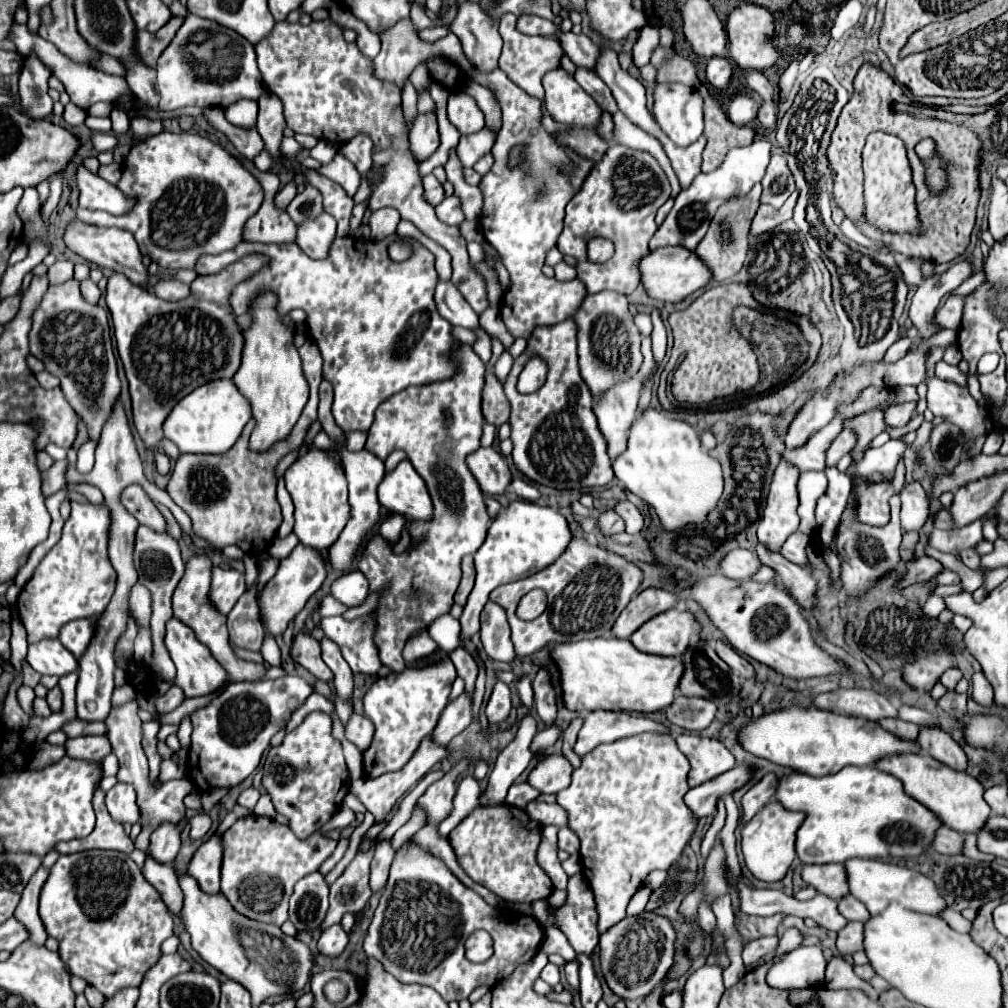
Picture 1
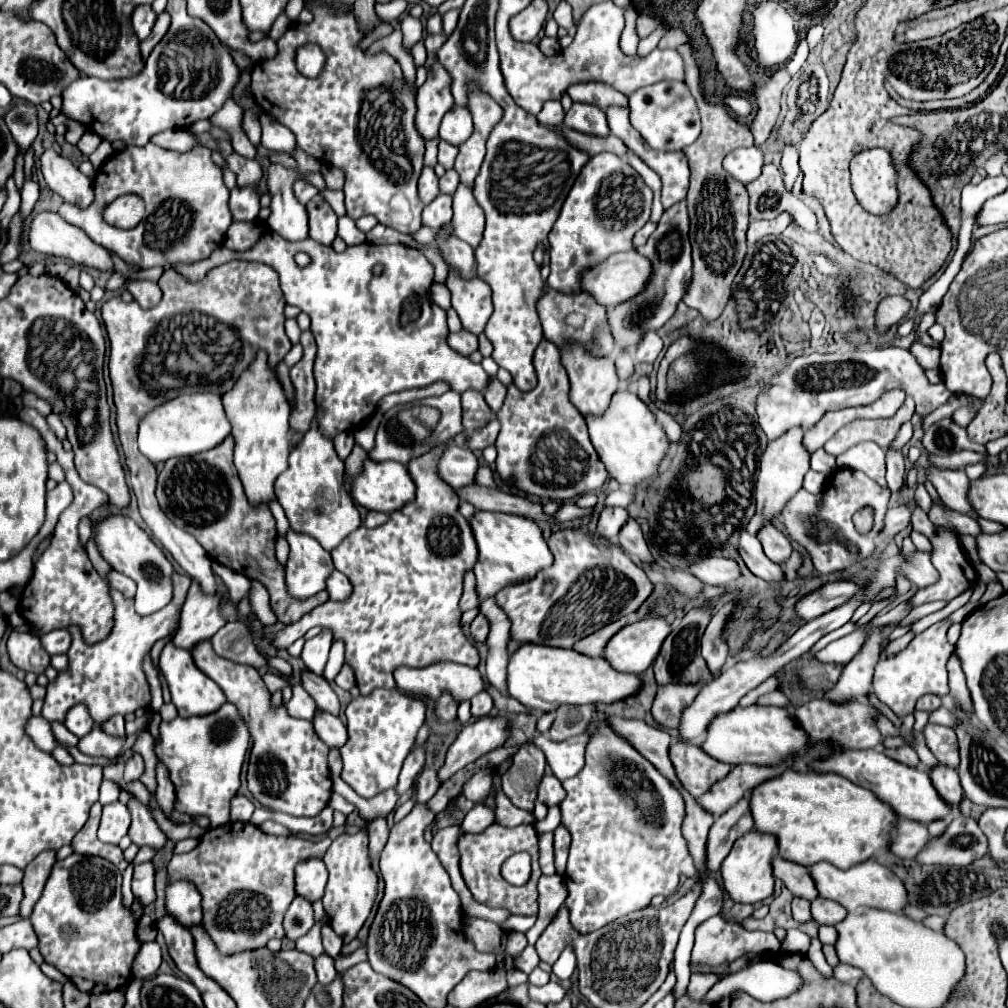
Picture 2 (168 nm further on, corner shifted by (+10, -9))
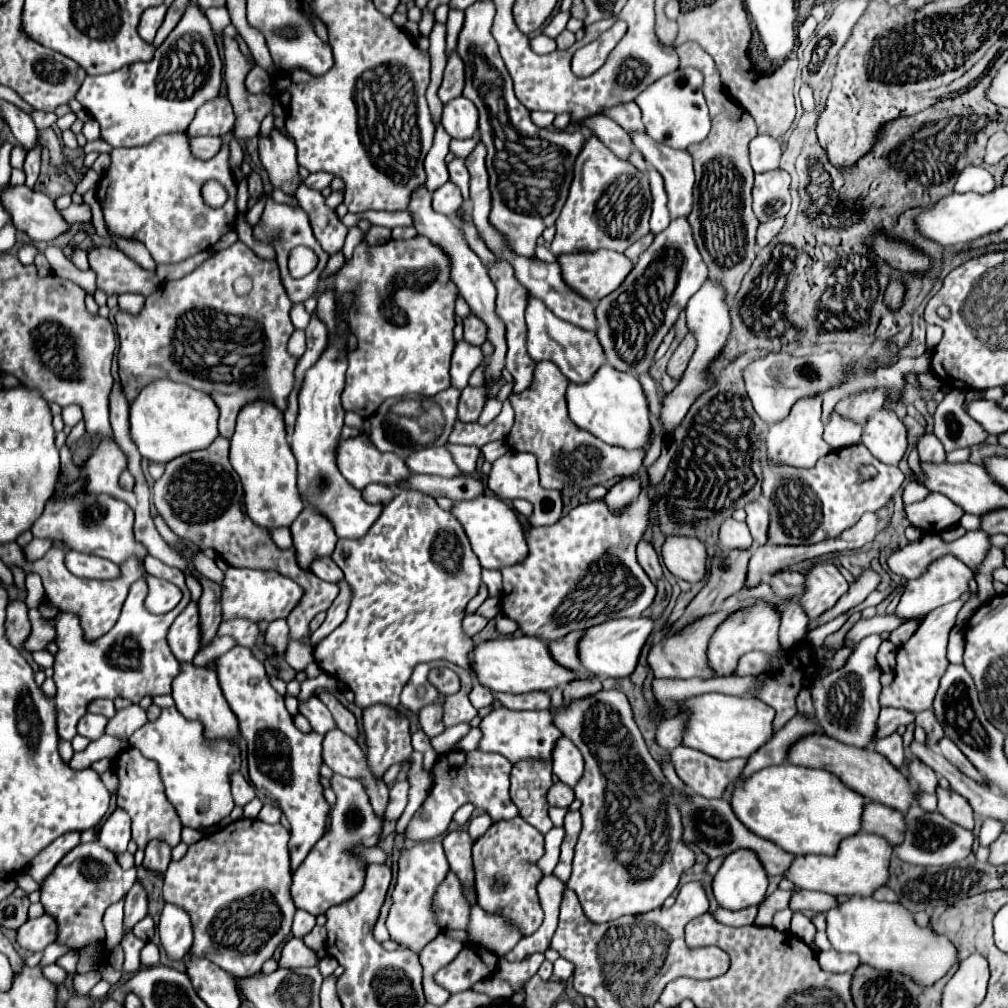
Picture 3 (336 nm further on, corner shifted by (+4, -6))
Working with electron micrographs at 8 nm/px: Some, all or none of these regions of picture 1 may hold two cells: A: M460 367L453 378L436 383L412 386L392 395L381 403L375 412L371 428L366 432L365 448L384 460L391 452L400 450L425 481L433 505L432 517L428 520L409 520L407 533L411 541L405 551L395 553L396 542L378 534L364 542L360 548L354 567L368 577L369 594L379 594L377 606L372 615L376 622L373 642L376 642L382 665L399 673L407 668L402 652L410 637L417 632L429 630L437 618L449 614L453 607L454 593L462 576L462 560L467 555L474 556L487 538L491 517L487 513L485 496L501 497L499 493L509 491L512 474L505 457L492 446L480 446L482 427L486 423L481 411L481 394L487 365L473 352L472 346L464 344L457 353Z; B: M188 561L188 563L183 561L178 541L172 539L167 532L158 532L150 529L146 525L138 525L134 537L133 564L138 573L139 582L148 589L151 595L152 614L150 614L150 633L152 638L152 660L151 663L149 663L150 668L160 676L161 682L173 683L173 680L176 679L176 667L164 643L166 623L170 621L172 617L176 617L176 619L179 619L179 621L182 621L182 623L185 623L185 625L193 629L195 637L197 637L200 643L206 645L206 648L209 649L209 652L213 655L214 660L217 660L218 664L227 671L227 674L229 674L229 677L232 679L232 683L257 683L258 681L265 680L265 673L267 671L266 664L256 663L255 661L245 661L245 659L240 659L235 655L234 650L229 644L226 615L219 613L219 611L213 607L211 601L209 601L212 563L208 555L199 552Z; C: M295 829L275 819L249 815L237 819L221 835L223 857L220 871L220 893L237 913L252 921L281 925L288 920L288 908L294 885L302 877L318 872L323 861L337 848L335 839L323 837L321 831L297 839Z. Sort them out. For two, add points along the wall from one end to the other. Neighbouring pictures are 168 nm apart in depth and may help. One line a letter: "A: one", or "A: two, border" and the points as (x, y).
A: two, border (479, 445), (465, 458), (465, 464), (480, 489), (486, 495)
B: two, border (186, 563), (184, 565), (184, 572), (173, 590), (171, 598), (174, 616)
C: one

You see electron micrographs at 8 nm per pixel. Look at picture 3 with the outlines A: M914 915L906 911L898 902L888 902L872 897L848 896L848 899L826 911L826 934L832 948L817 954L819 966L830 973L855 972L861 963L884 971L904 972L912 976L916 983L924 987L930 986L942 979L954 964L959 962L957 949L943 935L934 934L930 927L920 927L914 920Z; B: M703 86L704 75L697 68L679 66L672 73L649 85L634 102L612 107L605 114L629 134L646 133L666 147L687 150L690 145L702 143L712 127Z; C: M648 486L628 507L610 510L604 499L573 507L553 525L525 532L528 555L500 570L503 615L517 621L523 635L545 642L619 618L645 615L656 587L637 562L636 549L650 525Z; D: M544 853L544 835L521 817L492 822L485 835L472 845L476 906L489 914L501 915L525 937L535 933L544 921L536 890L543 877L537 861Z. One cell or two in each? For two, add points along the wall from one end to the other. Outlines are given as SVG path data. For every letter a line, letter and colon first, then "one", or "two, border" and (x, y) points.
A: two, border (832, 948), (843, 952), (852, 952), (861, 962)
B: two, border (634, 101), (640, 111), (646, 132)
C: one
D: one

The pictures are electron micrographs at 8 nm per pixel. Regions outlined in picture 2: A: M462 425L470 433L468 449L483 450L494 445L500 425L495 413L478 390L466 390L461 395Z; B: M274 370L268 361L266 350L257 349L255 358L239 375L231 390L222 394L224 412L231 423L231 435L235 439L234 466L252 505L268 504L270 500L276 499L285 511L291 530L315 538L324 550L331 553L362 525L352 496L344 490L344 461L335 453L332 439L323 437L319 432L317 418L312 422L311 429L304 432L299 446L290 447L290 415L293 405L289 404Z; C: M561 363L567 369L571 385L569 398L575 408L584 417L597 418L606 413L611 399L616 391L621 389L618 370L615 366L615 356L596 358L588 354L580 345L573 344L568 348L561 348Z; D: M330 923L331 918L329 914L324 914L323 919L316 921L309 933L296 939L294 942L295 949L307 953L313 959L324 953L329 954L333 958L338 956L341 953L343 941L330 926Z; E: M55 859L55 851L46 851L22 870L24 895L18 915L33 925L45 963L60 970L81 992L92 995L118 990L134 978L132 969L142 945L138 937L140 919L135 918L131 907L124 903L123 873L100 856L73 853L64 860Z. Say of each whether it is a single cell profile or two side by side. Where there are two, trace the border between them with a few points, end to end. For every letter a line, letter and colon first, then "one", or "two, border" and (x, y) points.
A: two, border (494, 415), (484, 426), (470, 433)
B: two, border (291, 447), (286, 468), (273, 482), (273, 492), (276, 498)
C: one
D: two, border (329, 925), (325, 925), (320, 930), (321, 944), (325, 952)
E: two, border (56, 861), (51, 866), (40, 896), (33, 904), (28, 918)

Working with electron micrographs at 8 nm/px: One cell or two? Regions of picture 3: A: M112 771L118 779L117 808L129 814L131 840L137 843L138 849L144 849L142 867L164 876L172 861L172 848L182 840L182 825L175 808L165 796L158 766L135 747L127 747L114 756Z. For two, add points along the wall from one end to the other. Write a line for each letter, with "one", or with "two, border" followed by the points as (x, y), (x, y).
A: two, border (171, 848), (163, 841), (153, 839), (145, 849)

